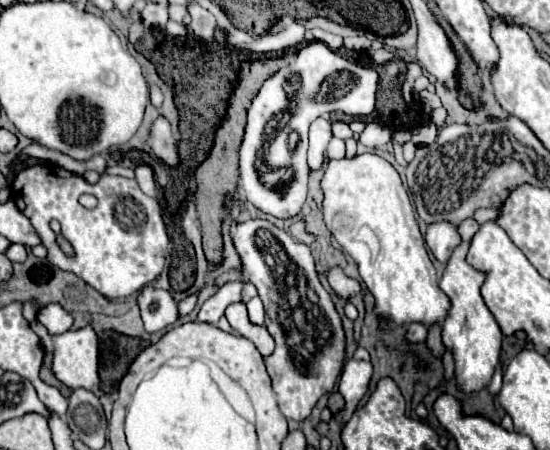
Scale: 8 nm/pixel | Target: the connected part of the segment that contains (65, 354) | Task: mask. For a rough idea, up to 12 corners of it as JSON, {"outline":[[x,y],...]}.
{"outline":[[92,325],[54,335],[30,327],[70,389],[98,387]]}

